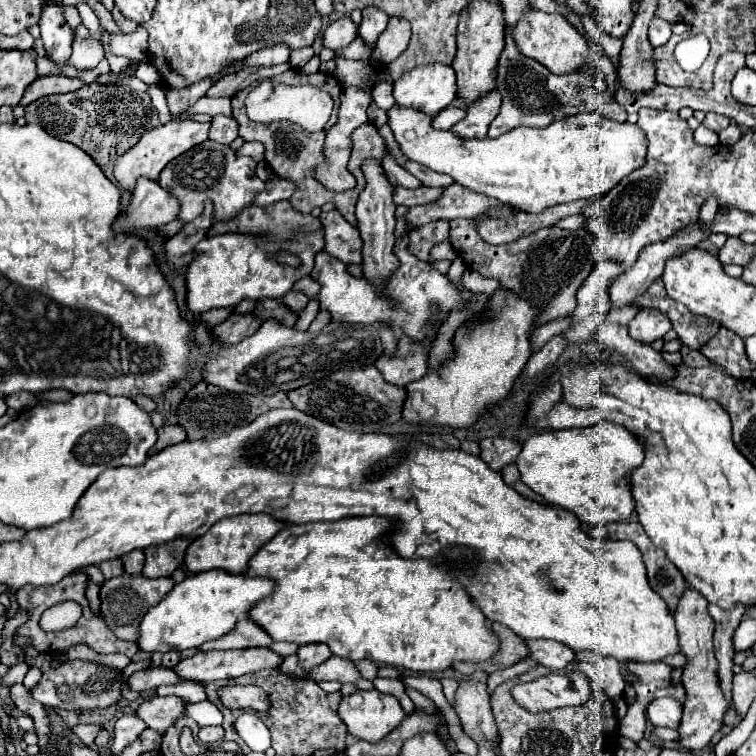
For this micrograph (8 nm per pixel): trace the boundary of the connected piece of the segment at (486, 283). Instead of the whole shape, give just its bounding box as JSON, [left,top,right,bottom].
[461,270,499,296]

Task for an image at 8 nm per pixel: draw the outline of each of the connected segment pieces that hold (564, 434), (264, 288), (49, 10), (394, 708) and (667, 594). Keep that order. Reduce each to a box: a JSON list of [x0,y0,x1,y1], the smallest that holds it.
[[517,422,643,524],[185,232,325,316],[39,4,73,64],[339,690,407,742],[631,526,689,614]]

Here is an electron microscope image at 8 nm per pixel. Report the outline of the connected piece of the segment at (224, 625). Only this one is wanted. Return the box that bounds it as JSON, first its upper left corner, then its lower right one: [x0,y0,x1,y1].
[137,570,273,652]

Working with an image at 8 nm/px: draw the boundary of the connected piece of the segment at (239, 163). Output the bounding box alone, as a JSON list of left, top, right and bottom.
[159,140,265,222]

